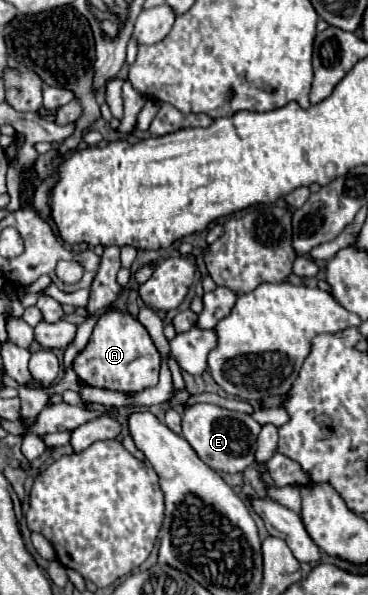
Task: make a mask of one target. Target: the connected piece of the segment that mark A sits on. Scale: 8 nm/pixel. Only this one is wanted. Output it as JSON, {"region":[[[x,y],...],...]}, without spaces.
{"region":[[[107,313],[99,319],[93,335],[83,353],[73,361],[73,369],[79,377],[93,381],[93,387],[113,389],[113,391],[143,391],[159,383],[161,355],[149,337],[147,329],[129,315]]]}

